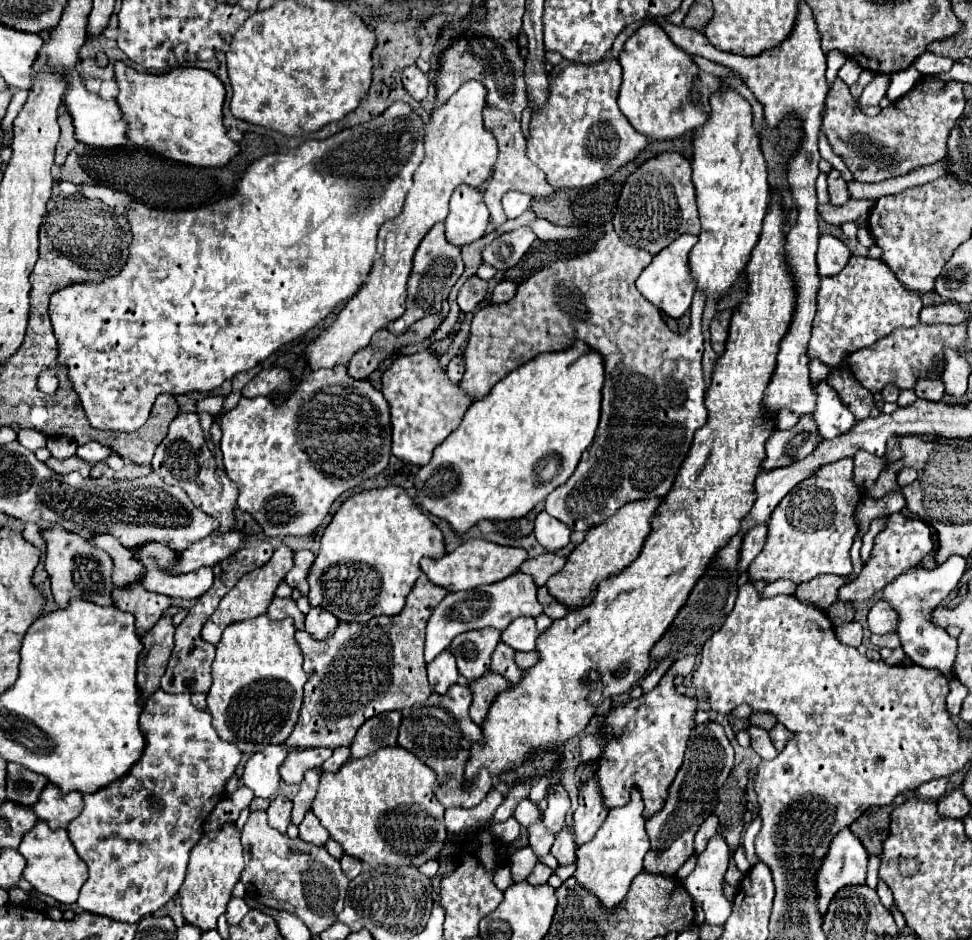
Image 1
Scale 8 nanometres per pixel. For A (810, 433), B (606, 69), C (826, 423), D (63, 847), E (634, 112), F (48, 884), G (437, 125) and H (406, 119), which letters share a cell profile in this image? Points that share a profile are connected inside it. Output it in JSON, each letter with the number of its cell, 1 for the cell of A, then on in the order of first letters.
{"A":1,"B":2,"C":3,"D":4,"E":5,"F":4,"G":6,"H":7}

